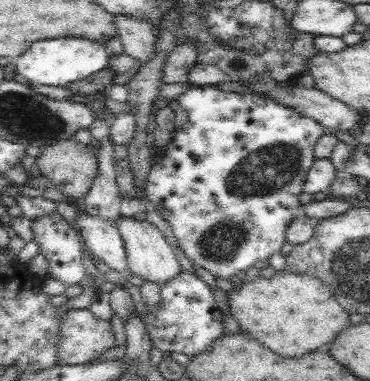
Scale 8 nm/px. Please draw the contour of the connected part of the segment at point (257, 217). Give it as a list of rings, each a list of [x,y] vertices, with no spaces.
[[[214,86],[189,87],[177,100],[185,108],[188,120],[177,128],[174,133],[174,140],[170,143],[168,150],[163,156],[153,160],[152,172],[147,182],[145,197],[151,201],[165,220],[173,226],[173,234],[177,236],[179,246],[185,250],[191,262],[205,268],[211,275],[229,276],[239,270],[247,271],[247,268],[258,260],[269,259],[273,252],[277,252],[284,244],[285,227],[293,217],[302,212],[302,205],[298,197],[302,191],[302,182],[306,181],[307,172],[311,168],[315,157],[313,157],[313,146],[319,136],[325,134],[324,128],[313,118],[298,114],[298,111],[283,103],[271,102],[262,95],[252,93],[226,92],[216,89]]]

